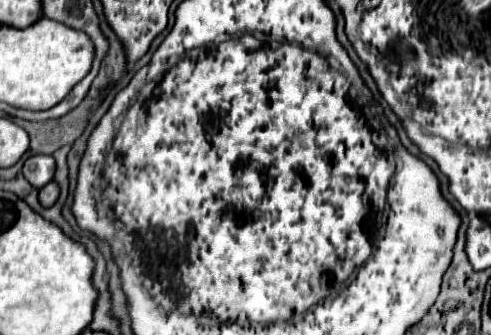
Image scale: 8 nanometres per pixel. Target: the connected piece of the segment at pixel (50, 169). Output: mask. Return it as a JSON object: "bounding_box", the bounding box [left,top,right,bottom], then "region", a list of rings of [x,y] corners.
{"bounding_box":[23,154,55,188],"region":[[[47,154],[29,156],[23,164],[23,174],[35,188],[43,188],[47,182],[53,180],[55,158],[47,156]]]}

